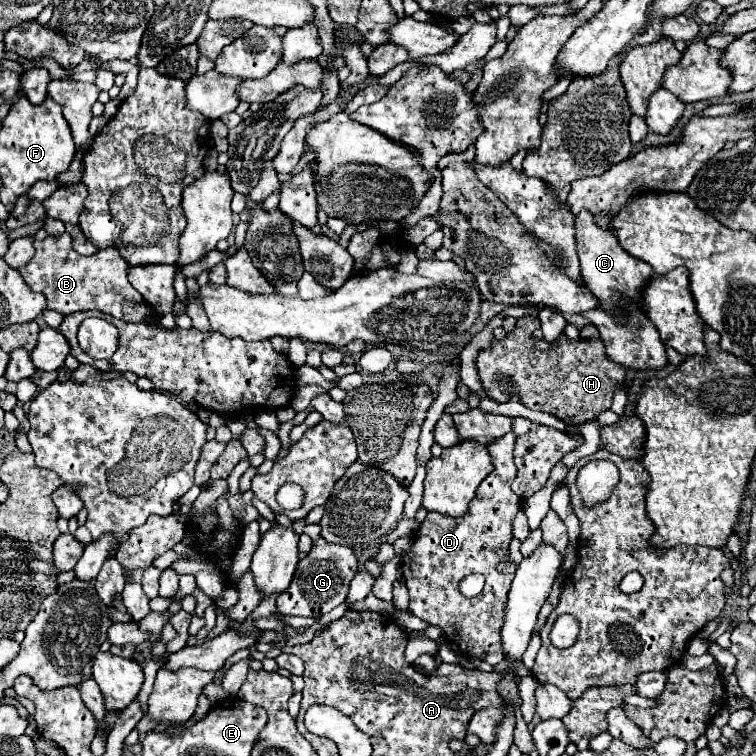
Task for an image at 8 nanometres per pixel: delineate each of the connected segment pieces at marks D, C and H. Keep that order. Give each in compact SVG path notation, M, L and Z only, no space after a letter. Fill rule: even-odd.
M508 433L488 443L488 453L492 457L494 471L488 473L488 477L480 483L468 513L458 519L444 517L440 513L428 513L424 523L412 537L410 551L402 555L402 573L404 573L404 583L408 587L408 593L410 593L408 607L412 615L420 617L422 621L430 625L442 627L446 639L454 643L462 653L480 657L488 661L490 665L496 665L498 661L504 659L504 651L500 645L500 625L502 625L504 605L508 599L508 585L512 583L512 577L516 571L516 565L508 559L508 545L512 541L512 523L514 523L516 513L522 509L522 499L516 497L516 493L510 487L516 477L516 465L514 465L514 455L512 455L514 443L516 443L514 433ZM470 573L482 573L486 577L484 591L474 599L466 599L458 591L458 583Z
M582 209L576 215L574 221L576 229L576 241L578 241L578 257L580 257L580 267L582 267L582 277L590 291L598 297L600 303L604 303L604 309L618 313L624 305L626 299L638 301L640 289L646 285L648 277L654 275L652 267L632 255L628 255L616 239L614 229L600 229L594 221L594 215L588 209Z
M524 317L516 321L516 327L506 335L504 341L496 341L492 349L482 351L476 359L478 373L482 379L482 387L486 395L498 403L506 403L510 393L500 387L496 391L496 373L504 373L512 377L516 383L516 391L520 403L528 409L546 411L566 425L582 425L598 417L600 411L610 409L614 385L624 383L624 367L616 365L604 351L604 343L600 339L582 339L582 341L566 341L558 339L548 351L538 351L530 345L532 331L536 329L534 317Z

